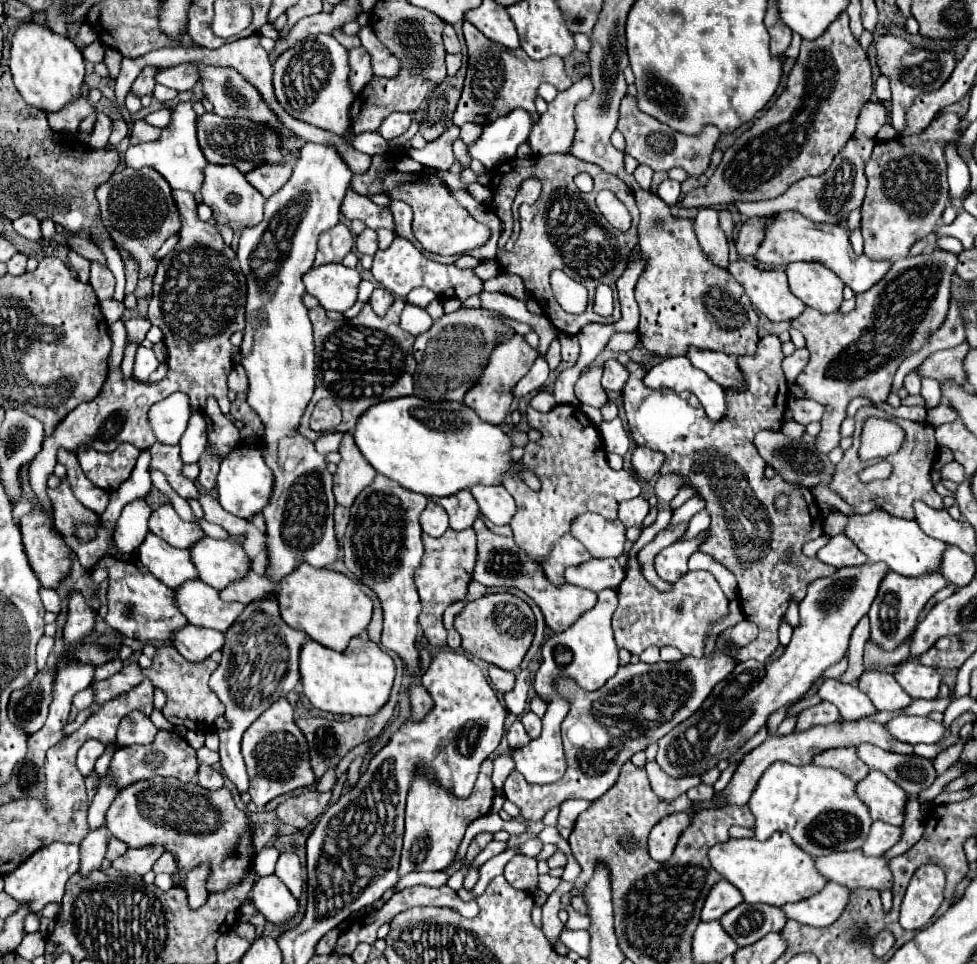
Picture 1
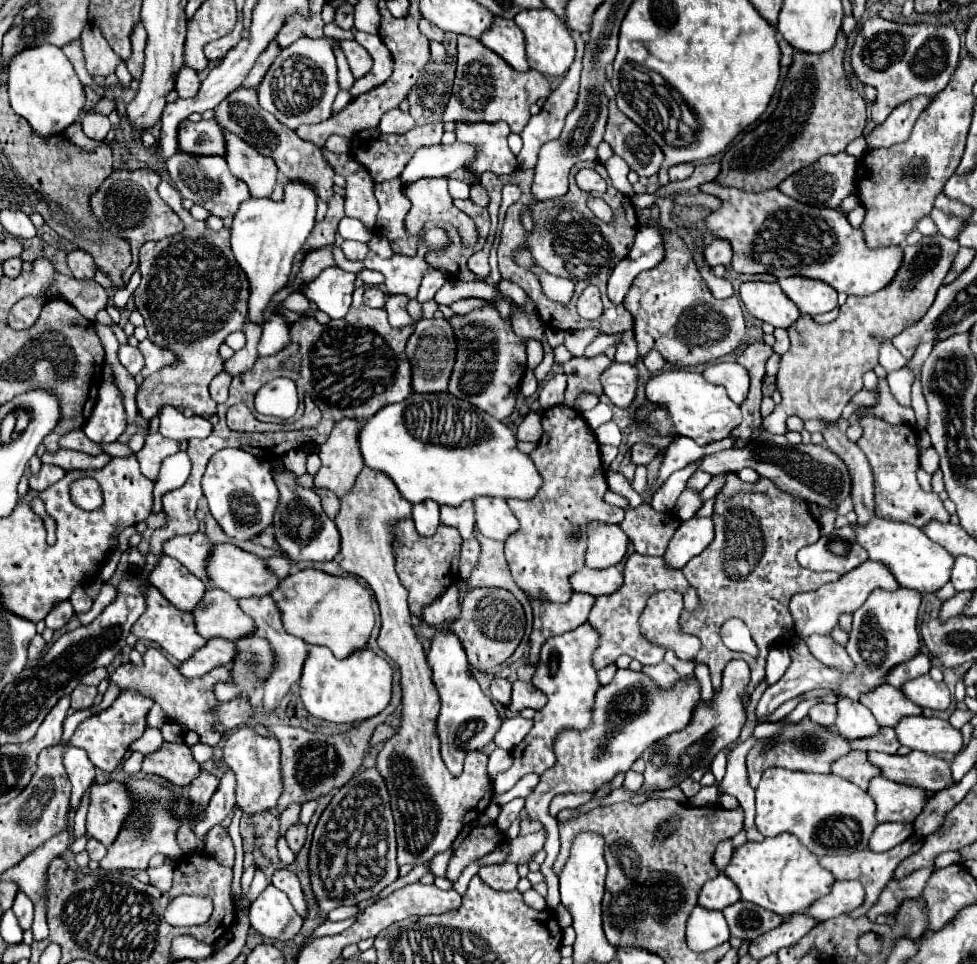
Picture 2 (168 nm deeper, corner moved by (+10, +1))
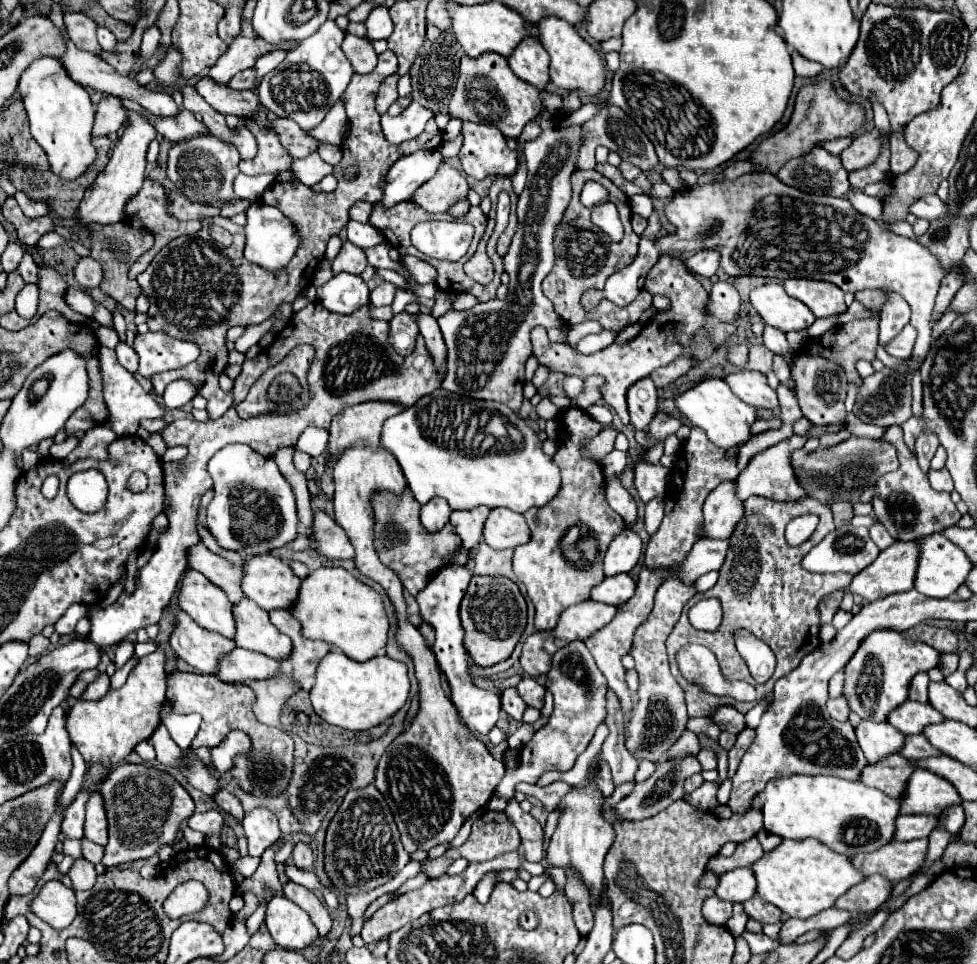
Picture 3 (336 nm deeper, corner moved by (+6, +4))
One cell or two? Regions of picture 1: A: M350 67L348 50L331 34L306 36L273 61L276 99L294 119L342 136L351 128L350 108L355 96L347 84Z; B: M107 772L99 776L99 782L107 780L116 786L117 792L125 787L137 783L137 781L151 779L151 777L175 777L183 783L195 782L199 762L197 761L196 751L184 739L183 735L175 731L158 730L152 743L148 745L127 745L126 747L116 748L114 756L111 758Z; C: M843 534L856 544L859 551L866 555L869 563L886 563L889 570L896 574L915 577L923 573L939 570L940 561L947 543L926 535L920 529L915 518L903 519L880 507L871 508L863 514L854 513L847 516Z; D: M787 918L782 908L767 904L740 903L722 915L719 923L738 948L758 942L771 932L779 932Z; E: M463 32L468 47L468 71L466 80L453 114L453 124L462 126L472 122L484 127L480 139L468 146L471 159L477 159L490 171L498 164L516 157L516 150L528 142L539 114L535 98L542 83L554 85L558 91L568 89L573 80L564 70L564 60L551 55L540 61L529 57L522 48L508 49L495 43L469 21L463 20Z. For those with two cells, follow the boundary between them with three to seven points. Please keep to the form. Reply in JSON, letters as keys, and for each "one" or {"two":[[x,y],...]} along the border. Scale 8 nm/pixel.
{"A":"one","B":"one","C":"one","D":"one","E":{"two":[[536,120],[529,111],[521,107],[515,107],[482,125]]}}

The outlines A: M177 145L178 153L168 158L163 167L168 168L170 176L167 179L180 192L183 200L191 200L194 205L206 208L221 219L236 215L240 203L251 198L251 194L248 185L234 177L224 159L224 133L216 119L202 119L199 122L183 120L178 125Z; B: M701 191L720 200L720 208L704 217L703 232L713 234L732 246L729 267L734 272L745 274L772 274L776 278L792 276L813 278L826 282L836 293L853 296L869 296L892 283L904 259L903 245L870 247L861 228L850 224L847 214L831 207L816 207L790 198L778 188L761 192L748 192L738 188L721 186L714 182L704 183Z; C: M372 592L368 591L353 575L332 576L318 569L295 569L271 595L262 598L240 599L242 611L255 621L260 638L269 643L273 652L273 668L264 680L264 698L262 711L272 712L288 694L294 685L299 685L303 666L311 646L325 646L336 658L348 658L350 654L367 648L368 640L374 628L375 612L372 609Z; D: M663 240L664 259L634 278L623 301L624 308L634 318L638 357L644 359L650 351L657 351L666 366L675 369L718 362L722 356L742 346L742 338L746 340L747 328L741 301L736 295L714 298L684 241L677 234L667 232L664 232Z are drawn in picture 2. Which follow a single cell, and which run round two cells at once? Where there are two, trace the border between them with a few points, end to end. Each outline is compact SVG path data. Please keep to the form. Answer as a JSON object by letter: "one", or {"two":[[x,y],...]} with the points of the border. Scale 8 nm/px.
{"A":{"two":[[179,151],[221,155],[223,157]]},"B":"one","C":{"two":[[271,595],[279,609],[283,627],[291,635],[299,637],[311,645]]},"D":"one"}

